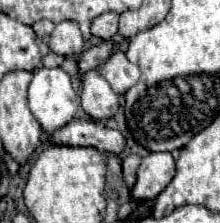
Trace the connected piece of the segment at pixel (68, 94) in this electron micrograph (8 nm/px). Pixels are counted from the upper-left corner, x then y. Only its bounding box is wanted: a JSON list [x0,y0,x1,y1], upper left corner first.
[29,68,79,136]

